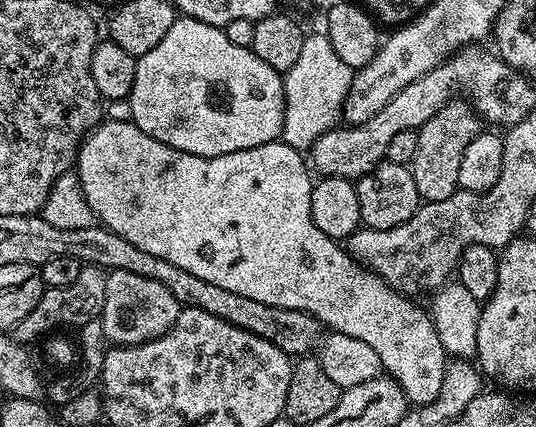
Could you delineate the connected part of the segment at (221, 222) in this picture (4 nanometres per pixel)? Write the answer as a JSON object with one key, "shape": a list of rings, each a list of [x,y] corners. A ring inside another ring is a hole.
{"shape":[[[107,119],[100,122],[99,126],[92,127],[84,135],[83,142],[79,144],[77,174],[82,190],[87,188],[87,167],[171,167],[171,251],[154,251],[153,257],[161,257],[161,261],[169,261],[169,265],[177,265],[177,269],[185,269],[185,273],[193,273],[193,277],[201,277],[201,281],[209,281],[212,285],[221,285],[221,289],[229,289],[229,293],[237,293],[240,297],[249,297],[252,301],[265,301],[265,305],[277,305],[281,309],[304,311],[324,325],[328,332],[345,333],[345,337],[357,337],[357,341],[365,341],[365,345],[370,345],[373,353],[377,353],[380,368],[390,378],[395,379],[397,385],[401,385],[408,404],[426,405],[433,402],[437,393],[441,393],[441,381],[444,380],[449,356],[447,350],[441,345],[441,337],[437,337],[437,329],[433,325],[428,308],[426,306],[418,307],[415,304],[418,302],[414,298],[402,295],[400,291],[392,289],[382,277],[374,275],[363,264],[356,261],[340,240],[329,238],[325,233],[321,233],[321,229],[317,229],[317,225],[313,225],[312,172],[309,170],[308,160],[289,144],[276,141],[257,145],[253,149],[241,149],[237,153],[225,153],[221,157],[197,157],[157,141],[153,137],[149,137],[149,133],[141,133],[141,129],[137,129],[135,123]]]}

